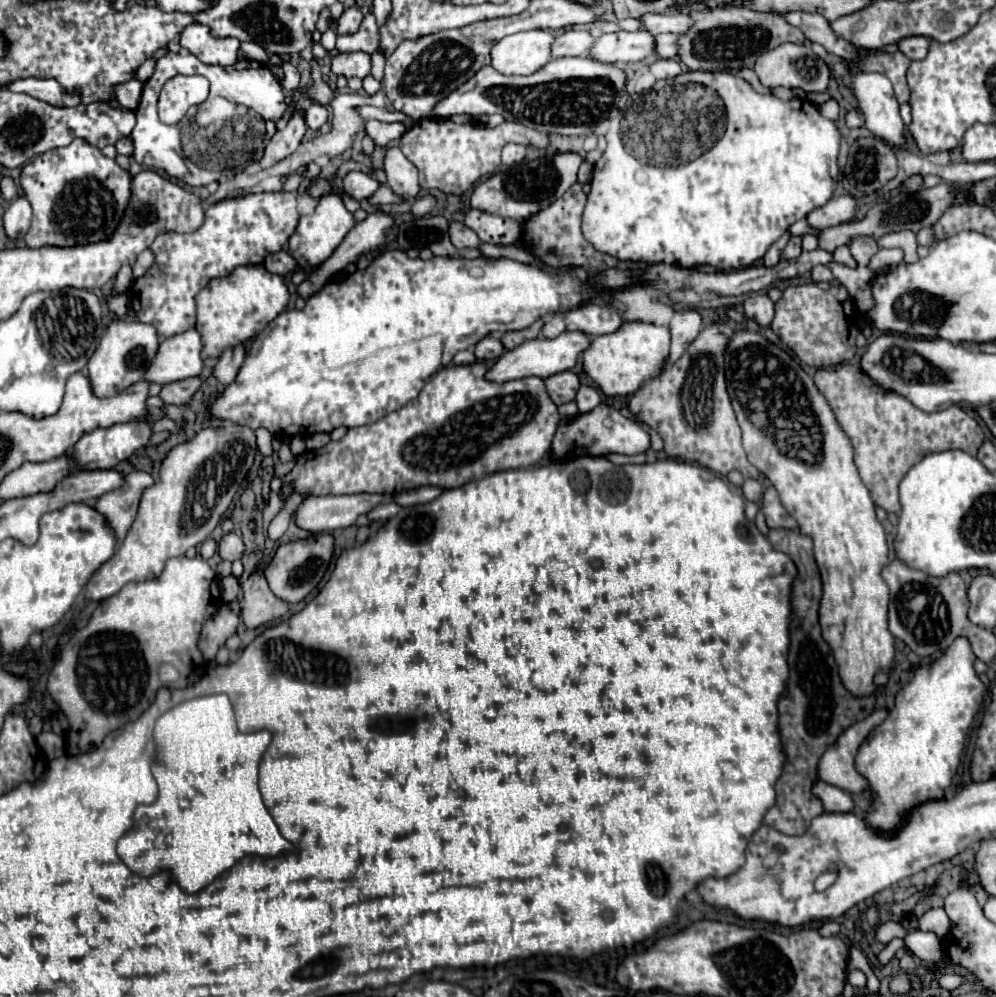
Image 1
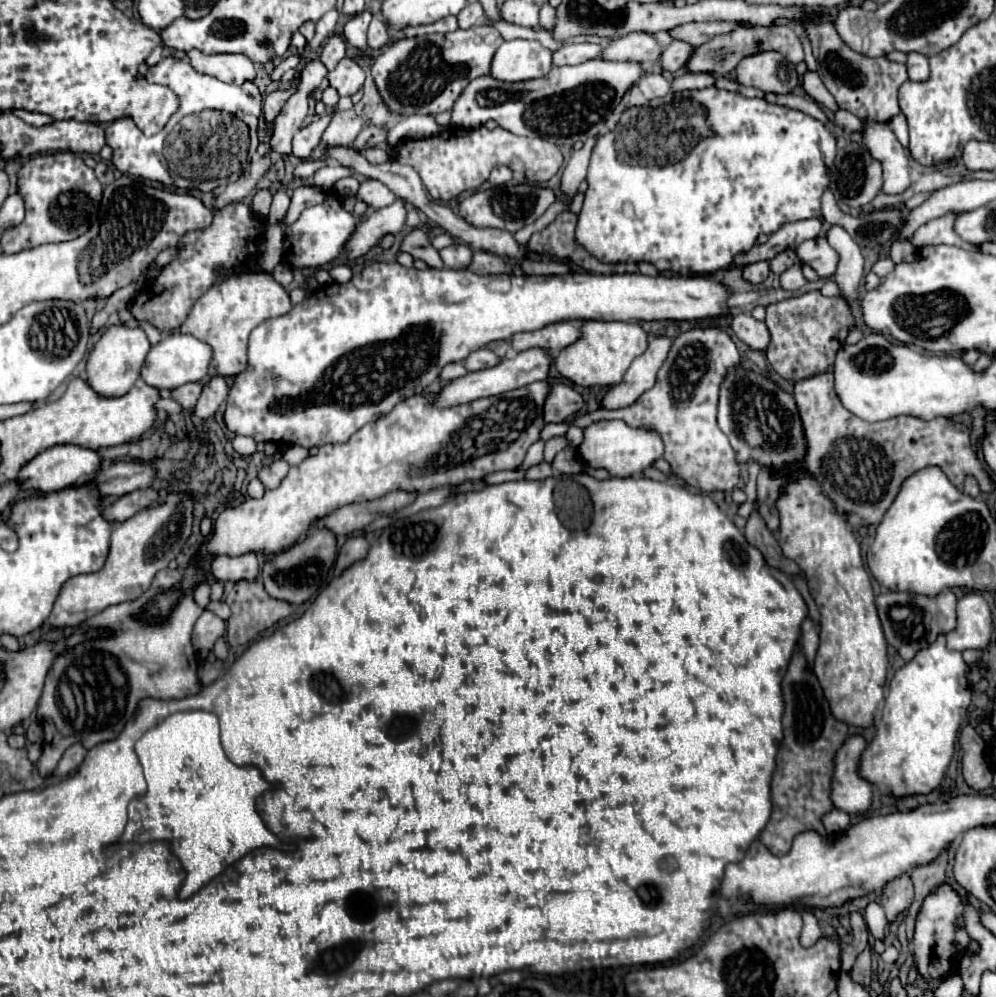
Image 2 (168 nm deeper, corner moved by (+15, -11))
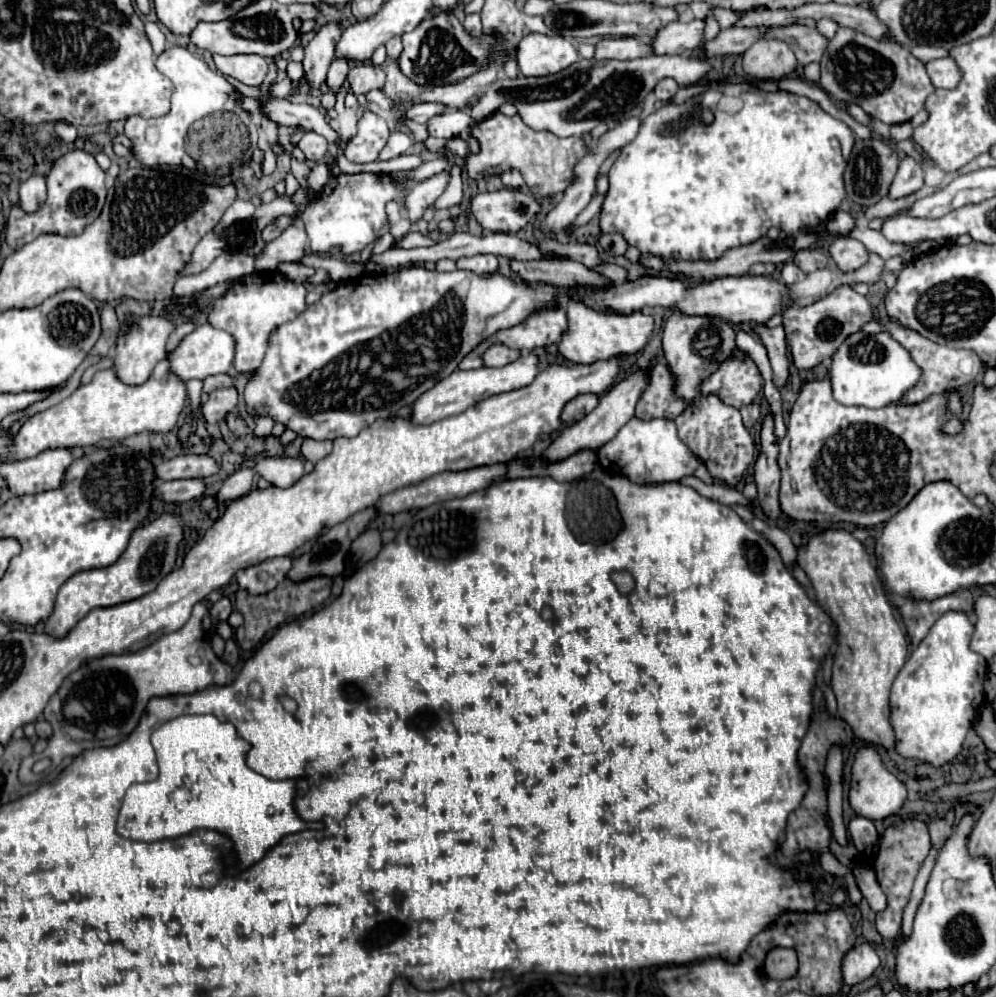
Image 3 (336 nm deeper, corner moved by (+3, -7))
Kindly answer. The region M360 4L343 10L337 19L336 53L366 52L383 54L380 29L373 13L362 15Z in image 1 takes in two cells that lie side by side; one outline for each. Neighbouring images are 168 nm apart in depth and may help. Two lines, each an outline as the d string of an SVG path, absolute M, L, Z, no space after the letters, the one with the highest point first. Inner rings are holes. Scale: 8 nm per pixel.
M356 4L347 8L347 10L343 10L340 18L337 19L337 35L356 34L365 17L362 14L360 4Z
M368 13L356 34L337 35L336 53L366 52L367 54L383 54L381 48L380 29L373 13Z

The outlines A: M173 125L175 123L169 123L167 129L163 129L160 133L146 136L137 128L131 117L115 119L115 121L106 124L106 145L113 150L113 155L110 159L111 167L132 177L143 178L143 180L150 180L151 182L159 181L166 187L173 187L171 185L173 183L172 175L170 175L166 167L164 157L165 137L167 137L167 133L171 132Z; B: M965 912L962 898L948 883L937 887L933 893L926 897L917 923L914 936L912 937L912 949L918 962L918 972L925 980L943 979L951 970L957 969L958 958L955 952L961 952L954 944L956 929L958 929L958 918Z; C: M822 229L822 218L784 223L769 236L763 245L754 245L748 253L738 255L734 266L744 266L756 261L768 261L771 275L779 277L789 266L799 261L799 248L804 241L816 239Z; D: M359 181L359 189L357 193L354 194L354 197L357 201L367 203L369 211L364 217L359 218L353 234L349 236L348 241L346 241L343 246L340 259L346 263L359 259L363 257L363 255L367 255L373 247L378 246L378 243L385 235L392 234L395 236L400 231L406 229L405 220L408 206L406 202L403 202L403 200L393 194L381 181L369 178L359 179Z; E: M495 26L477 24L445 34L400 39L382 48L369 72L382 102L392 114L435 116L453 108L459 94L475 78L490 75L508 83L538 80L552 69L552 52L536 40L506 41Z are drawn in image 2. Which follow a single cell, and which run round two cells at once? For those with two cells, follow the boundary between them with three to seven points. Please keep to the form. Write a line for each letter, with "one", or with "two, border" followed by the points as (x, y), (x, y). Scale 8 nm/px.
A: one
B: one
C: two, border (797, 251), (795, 249), (781, 250), (770, 262)
D: two, border (397, 197), (386, 206), (369, 210)
E: two, border (505, 41), (492, 54), (489, 64), (490, 74)

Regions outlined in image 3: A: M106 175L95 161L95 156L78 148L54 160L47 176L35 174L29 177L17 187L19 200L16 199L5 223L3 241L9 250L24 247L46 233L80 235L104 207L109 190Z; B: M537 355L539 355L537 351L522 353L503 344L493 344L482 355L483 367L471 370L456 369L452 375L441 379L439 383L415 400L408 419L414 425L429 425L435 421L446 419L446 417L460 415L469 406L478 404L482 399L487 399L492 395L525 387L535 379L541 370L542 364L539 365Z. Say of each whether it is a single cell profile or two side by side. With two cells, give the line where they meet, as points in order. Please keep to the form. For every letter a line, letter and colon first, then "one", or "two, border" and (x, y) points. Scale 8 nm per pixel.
A: two, border (46, 176), (46, 198), (35, 210), (25, 211), (16, 201)
B: two, border (522, 353), (511, 362), (502, 366), (484, 366)

